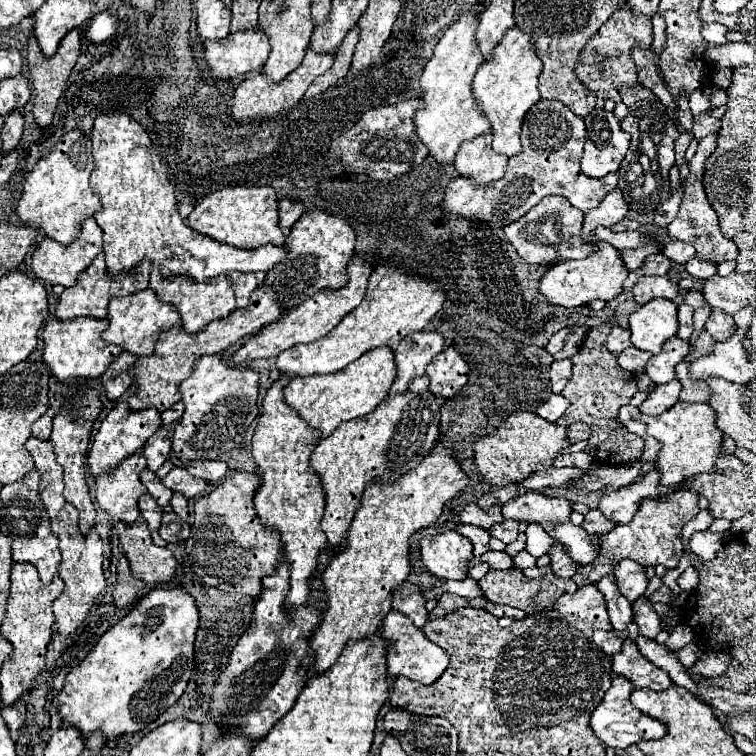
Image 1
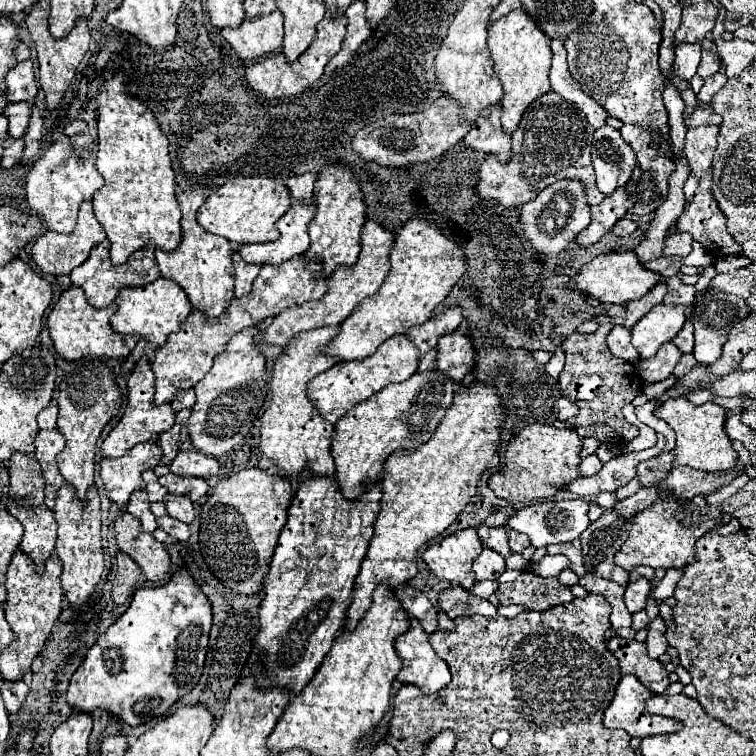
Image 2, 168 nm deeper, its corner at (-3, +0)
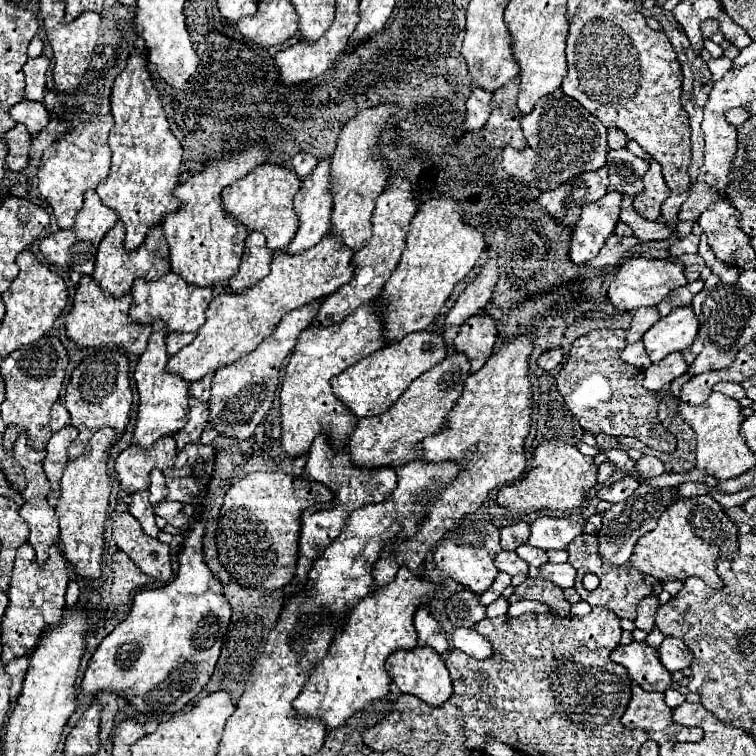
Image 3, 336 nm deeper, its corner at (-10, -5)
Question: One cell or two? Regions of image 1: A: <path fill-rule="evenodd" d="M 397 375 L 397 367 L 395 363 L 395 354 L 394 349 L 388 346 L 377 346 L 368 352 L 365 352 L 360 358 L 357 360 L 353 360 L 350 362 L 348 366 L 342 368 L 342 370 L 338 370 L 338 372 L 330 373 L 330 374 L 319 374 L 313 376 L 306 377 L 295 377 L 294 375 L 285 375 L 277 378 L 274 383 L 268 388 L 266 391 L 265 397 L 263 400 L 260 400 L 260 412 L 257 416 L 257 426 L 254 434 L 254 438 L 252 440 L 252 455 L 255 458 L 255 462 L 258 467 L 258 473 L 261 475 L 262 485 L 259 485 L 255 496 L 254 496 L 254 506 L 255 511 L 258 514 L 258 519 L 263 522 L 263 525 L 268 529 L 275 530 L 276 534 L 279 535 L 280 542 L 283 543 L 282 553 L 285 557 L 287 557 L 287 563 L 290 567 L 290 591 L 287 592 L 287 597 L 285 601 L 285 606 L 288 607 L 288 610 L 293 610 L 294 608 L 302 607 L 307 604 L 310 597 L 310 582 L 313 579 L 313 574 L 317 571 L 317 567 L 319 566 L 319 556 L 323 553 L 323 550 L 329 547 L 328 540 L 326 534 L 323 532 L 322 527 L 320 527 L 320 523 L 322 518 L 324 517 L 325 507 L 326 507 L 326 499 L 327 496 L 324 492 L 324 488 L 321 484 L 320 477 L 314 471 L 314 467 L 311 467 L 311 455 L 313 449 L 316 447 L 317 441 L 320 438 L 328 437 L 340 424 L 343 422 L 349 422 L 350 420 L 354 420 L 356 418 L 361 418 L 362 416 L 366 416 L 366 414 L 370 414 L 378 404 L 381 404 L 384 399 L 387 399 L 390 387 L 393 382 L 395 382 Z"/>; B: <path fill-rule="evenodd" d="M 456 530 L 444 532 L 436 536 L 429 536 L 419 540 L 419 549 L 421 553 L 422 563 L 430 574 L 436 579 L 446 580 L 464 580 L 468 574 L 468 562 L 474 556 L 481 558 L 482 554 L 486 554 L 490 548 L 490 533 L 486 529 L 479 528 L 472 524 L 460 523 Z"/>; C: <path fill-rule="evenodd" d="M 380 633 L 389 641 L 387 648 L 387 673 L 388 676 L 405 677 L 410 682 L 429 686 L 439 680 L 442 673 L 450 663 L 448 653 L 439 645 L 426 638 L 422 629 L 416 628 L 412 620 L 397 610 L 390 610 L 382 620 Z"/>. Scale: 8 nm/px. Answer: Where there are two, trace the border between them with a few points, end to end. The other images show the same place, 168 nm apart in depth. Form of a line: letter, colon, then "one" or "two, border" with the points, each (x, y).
A: two, border (294, 376), (285, 386), (284, 399), (318, 432), (320, 437)
B: two, border (455, 531), (457, 530), (471, 543), (473, 555)
C: one

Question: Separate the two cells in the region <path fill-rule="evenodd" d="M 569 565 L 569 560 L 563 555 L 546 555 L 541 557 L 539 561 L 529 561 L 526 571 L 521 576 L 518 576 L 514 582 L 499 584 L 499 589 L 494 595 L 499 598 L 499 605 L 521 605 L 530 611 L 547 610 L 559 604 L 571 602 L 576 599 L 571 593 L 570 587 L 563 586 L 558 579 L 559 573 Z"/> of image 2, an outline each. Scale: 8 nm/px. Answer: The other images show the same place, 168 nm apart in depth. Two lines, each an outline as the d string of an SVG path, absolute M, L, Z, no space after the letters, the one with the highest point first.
M546 555L539 561L529 561L526 571L538 574L542 578L559 577L559 573L570 565L563 555Z
M529 571L514 582L499 584L494 595L499 598L499 605L521 605L530 611L547 610L576 600L570 587L563 586L558 577L542 578Z

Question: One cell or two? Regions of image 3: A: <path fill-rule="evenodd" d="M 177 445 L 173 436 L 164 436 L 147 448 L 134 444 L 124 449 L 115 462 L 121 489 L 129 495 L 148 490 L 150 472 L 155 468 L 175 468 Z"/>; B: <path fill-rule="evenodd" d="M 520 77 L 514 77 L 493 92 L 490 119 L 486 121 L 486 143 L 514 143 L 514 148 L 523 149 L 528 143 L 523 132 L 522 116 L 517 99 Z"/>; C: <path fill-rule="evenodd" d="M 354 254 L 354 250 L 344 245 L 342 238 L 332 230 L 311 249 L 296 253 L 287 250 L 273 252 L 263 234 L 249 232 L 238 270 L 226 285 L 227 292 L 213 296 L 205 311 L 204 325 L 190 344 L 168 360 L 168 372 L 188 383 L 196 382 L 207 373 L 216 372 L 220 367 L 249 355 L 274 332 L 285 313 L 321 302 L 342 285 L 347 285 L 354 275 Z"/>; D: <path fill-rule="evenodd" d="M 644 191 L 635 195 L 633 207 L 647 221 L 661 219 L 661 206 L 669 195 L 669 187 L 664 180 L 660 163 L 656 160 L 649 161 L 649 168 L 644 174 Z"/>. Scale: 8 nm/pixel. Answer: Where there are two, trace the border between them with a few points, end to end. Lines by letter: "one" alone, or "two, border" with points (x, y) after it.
A: one
B: one
C: two, border (273, 252), (270, 258), (269, 271), (252, 286), (247, 286), (240, 291), (227, 290)
D: one

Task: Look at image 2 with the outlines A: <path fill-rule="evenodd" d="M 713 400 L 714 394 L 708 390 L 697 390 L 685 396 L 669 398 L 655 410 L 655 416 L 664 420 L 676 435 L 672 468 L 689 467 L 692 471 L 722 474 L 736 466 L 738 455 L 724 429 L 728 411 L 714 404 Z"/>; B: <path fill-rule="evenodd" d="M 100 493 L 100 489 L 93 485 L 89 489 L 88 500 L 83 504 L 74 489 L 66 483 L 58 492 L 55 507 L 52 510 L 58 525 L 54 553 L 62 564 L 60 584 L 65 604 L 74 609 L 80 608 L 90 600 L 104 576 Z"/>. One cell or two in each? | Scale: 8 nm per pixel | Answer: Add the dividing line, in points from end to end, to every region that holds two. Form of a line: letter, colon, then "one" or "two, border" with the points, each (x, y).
A: two, border (684, 396), (696, 404), (711, 401)
B: one

